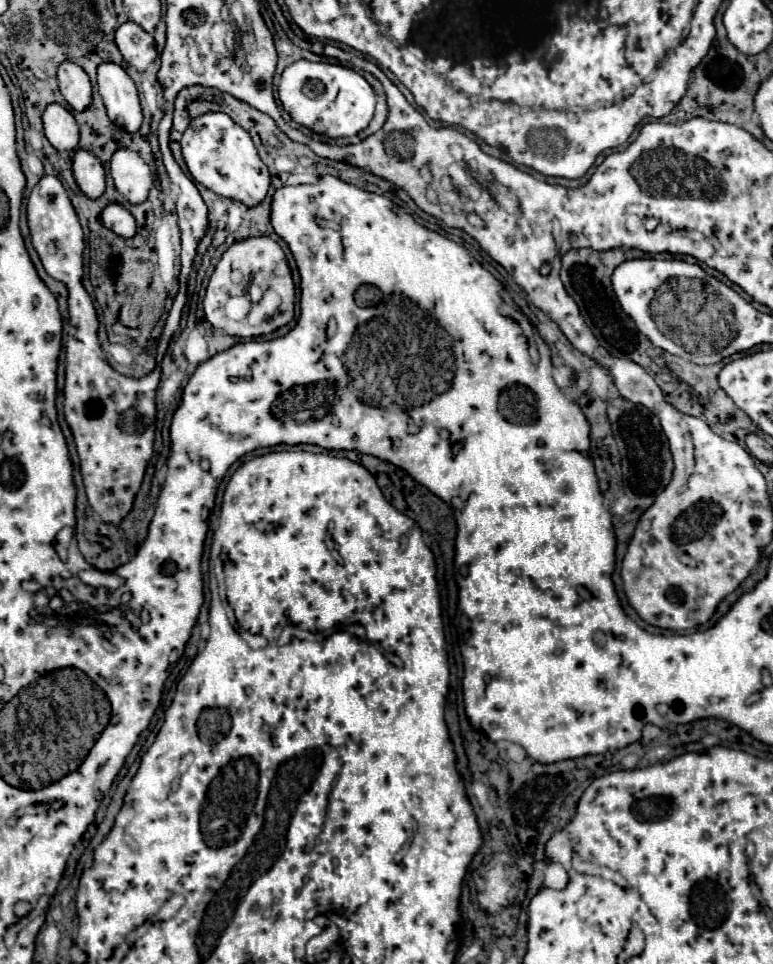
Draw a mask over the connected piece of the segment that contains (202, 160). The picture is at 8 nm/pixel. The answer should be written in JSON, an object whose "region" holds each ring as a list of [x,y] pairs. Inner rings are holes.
{"region":[[[208,112],[190,122],[182,136],[182,154],[192,178],[220,196],[256,206],[270,188],[270,172],[260,160],[250,136],[228,114]]]}

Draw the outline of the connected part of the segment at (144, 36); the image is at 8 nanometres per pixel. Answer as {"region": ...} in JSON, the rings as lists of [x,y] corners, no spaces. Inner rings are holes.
{"region":[[[132,20],[124,22],[116,30],[116,46],[122,52],[124,60],[140,72],[146,70],[146,66],[154,62],[158,54],[154,48],[154,38]]]}

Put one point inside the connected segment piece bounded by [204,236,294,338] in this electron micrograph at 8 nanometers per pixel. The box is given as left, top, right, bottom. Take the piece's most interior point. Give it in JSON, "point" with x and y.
{"point":[261,260]}

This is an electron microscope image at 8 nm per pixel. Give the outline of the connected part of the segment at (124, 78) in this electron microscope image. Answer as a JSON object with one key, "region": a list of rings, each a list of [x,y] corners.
{"region":[[[104,62],[98,66],[98,92],[110,120],[126,132],[136,132],[142,124],[138,90],[122,66]]]}

